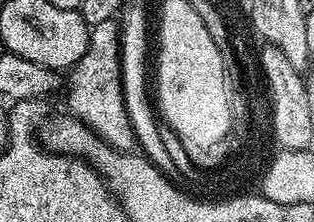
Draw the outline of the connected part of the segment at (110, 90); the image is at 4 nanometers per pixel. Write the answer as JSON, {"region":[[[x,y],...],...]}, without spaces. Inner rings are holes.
{"region":[[[117,19],[103,21],[100,25],[90,27],[87,53],[83,53],[83,57],[68,75],[69,107],[73,110],[70,112],[112,147],[118,147],[120,151],[130,150],[134,146],[135,138],[124,105],[121,80],[121,33]]]}

